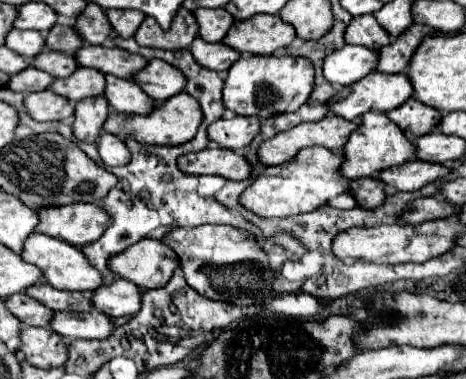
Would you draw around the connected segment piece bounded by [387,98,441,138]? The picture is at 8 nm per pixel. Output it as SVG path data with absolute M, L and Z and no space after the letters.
M409 98L399 108L387 112L387 116L407 132L407 138L417 138L435 128L435 124L441 120L441 114L435 108L429 108L425 104L419 104L417 100Z

